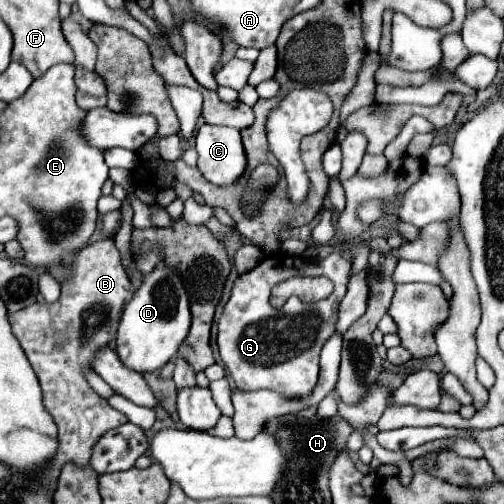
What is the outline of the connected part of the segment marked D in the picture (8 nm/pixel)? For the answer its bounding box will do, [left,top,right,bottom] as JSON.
[116,263,190,373]

